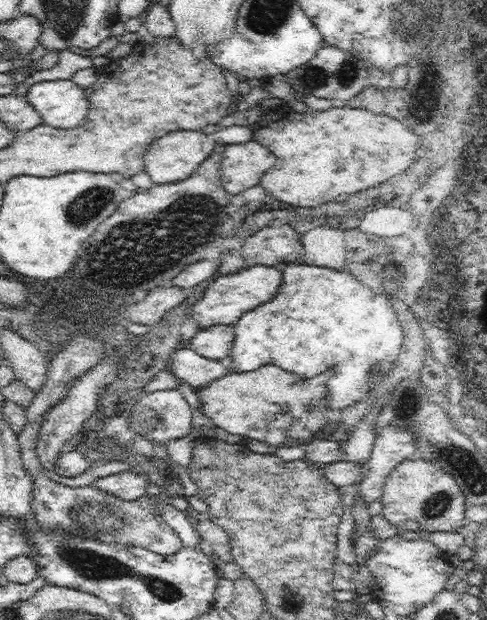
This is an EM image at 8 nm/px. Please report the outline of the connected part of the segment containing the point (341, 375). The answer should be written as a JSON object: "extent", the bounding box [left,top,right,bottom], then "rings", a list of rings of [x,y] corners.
{"extent":[230,260,404,409],"rings":[[[303,260],[288,262],[285,269],[282,271],[282,280],[280,287],[277,288],[276,295],[272,297],[272,300],[258,305],[253,311],[243,314],[241,319],[234,324],[234,331],[235,341],[233,343],[232,353],[230,354],[233,358],[231,365],[233,371],[237,373],[252,372],[262,365],[275,364],[289,372],[297,374],[297,376],[303,376],[304,379],[311,379],[311,377],[315,377],[317,374],[323,372],[333,372],[332,380],[328,382],[328,404],[330,405],[330,409],[341,409],[345,406],[355,404],[359,400],[367,399],[369,393],[371,393],[371,389],[375,387],[375,383],[379,383],[382,378],[387,375],[388,371],[391,369],[392,363],[399,357],[404,336],[401,325],[397,320],[394,307],[385,295],[375,293],[369,287],[363,286],[349,273],[333,268],[309,265]]]}

